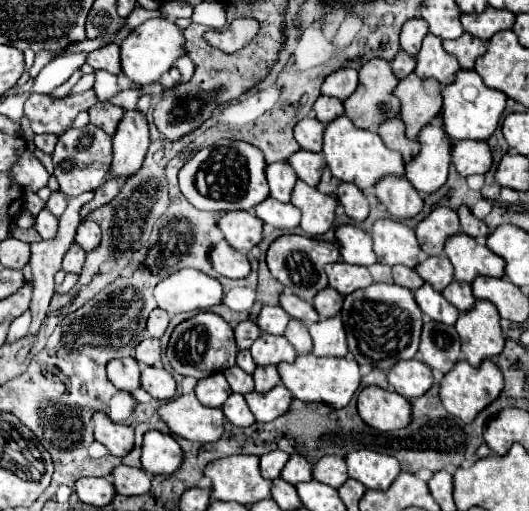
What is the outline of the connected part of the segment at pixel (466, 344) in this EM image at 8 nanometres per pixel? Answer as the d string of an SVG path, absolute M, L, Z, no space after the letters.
M477 299L473 311L461 313L455 329L461 337L463 359L473 367L479 367L483 359L495 357L503 351L505 339L499 327L499 315L487 299Z

